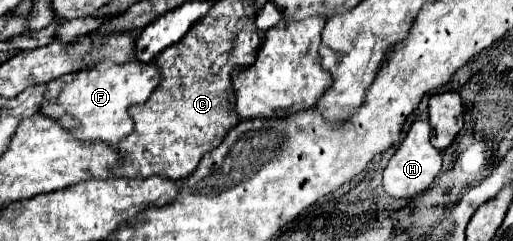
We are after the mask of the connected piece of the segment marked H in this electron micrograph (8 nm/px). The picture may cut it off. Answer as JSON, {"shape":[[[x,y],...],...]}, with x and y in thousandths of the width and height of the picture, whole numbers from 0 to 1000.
{"shape":[[[809,502],[747,710],[747,776],[754,809],[770,826],[801,826],[844,759],[844,743],[860,710],[860,627],[848,618],[836,577],[840,577],[840,519],[828,502]]]}

